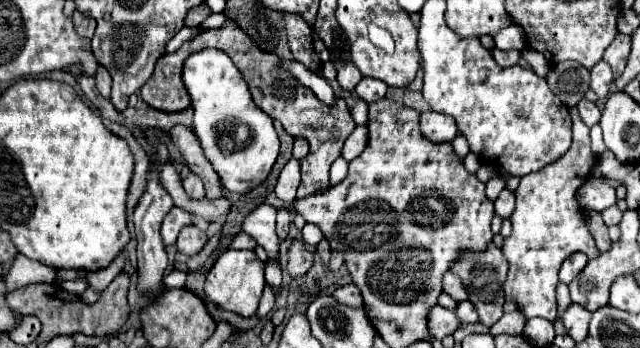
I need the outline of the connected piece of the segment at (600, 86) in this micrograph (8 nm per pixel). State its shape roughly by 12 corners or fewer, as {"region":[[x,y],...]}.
{"region":[[604,61],[592,67],[592,91],[598,99],[608,97],[614,81]]}

